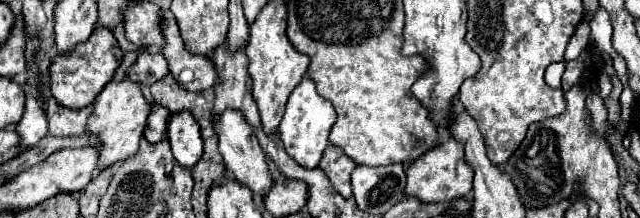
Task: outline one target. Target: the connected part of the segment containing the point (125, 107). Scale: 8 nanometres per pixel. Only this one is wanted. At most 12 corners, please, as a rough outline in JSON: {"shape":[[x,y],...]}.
{"shape":[[131,79],[97,95],[99,171],[137,153],[151,105]]}

